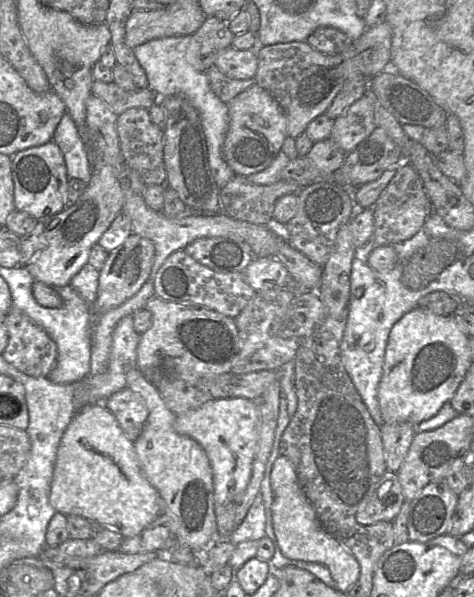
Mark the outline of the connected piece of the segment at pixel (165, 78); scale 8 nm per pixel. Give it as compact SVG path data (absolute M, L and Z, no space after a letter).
M193 34L150 40L133 49L134 55L146 73L148 88L158 97L181 95L198 110L208 150L208 162L214 180L223 188L236 174L222 155L222 146L229 127L228 105L212 91L205 72L196 69L187 59L187 48L193 41Z

